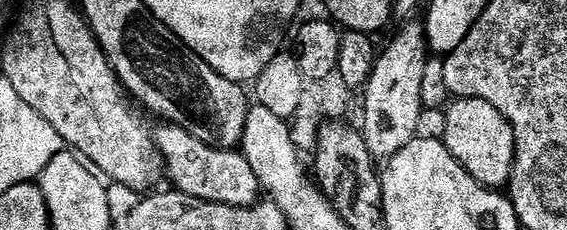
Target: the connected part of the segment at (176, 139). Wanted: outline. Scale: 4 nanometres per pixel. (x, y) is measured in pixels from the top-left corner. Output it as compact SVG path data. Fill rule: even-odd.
M175 123L158 126L162 127L153 128L152 138L162 155L165 174L177 190L188 197L200 197L200 201L220 201L233 207L251 207L259 202L258 178L241 150L222 151L192 137L192 133L180 129Z

